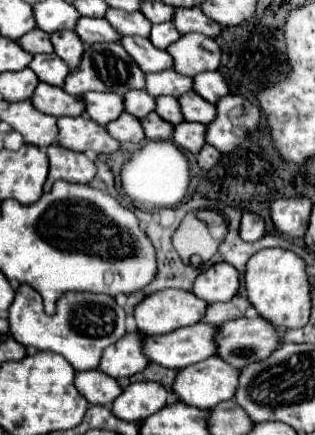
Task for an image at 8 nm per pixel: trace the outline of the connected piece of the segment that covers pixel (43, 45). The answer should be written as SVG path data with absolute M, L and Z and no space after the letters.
M37 29L25 33L21 39L17 39L17 43L19 43L19 47L21 47L23 51L27 51L27 53L31 53L31 55L51 53L51 51L53 51L53 49L49 47L49 35L45 35L45 31L41 33L41 31L37 31Z

